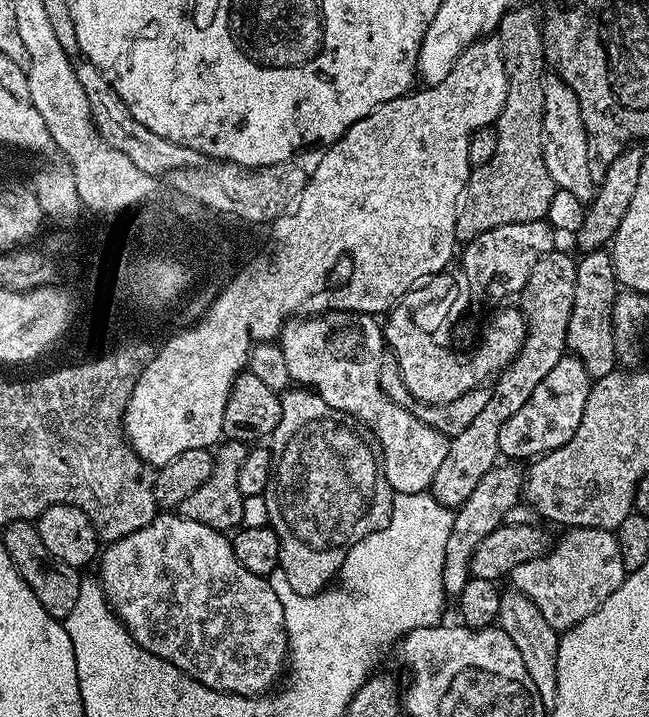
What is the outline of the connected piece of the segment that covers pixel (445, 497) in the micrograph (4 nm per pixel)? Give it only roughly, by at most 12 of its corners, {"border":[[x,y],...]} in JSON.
{"border":[[576,260],[534,265],[524,345],[448,441],[430,494],[458,509],[497,467],[498,433],[565,356]]}

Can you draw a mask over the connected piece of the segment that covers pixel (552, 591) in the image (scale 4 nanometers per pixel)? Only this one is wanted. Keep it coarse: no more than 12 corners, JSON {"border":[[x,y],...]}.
{"border":[[570,528],[511,587],[558,634],[625,578],[606,528]]}

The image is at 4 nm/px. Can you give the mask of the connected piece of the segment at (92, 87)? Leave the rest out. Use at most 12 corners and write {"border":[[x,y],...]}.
{"border":[[93,64],[75,65],[102,139],[153,178],[202,157],[158,138]]}

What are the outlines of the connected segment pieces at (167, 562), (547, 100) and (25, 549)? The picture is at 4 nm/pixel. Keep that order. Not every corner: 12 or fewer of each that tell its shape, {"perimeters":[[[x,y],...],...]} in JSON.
{"perimeters":[[[164,510],[102,594],[210,690],[273,691],[282,602],[225,533]],[[542,82],[544,161],[557,188],[594,195],[578,98]],[[33,521],[3,525],[26,586],[55,620],[74,610],[81,573],[46,550]]]}

